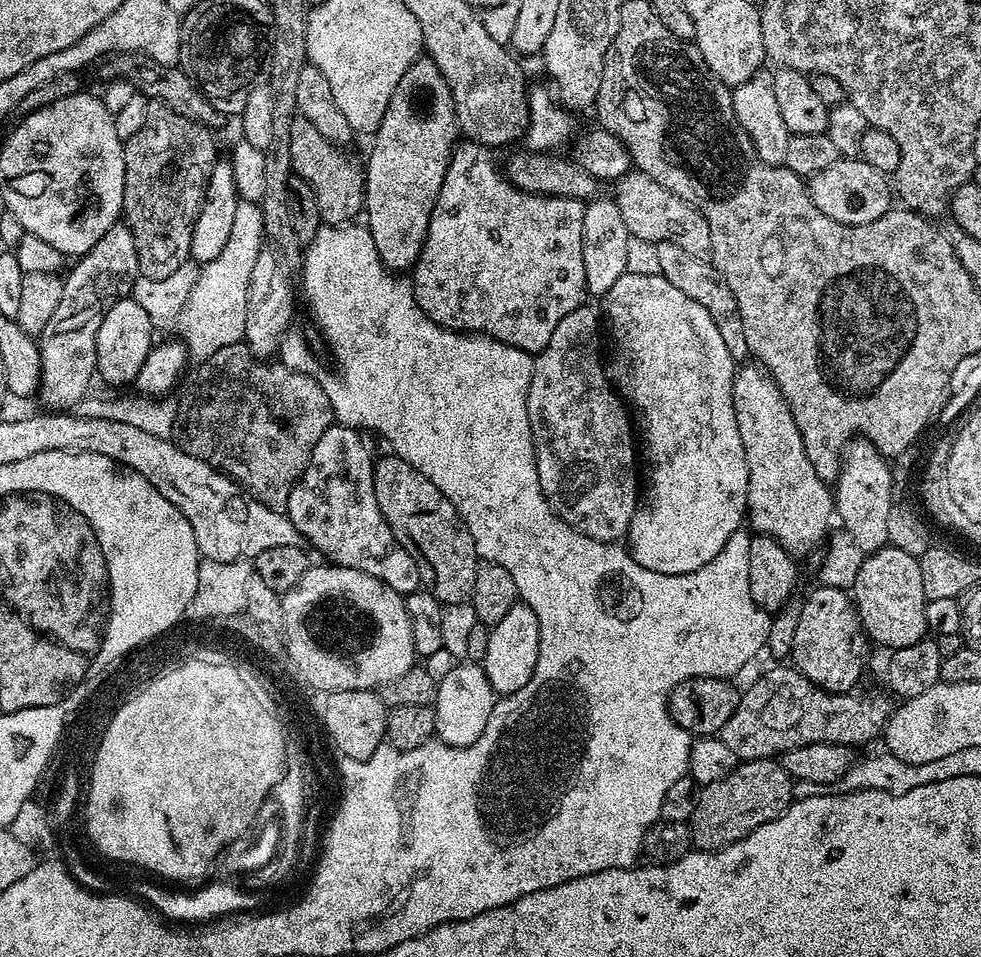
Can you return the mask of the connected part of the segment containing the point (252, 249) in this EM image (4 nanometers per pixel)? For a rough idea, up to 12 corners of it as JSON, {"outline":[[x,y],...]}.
{"outline":[[241,200],[222,254],[200,268],[175,335],[193,361],[243,341],[265,240]]}

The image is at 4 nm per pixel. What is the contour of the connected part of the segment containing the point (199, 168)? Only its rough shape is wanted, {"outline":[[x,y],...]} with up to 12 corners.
{"outline":[[152,106],[124,141],[141,276],[189,263],[209,129]]}

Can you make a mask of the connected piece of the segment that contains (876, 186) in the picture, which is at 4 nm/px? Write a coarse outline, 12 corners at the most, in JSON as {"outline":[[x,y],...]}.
{"outline":[[841,158],[806,183],[834,222],[874,222],[894,204],[882,170]]}

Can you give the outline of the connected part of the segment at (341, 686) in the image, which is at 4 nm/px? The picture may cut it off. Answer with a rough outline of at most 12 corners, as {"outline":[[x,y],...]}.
{"outline":[[309,566],[282,596],[297,677],[379,690],[417,663],[404,596]]}

